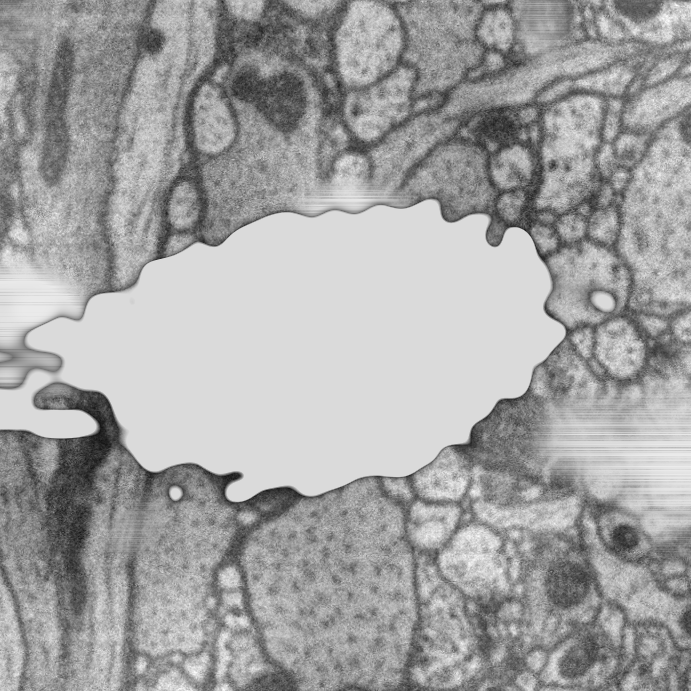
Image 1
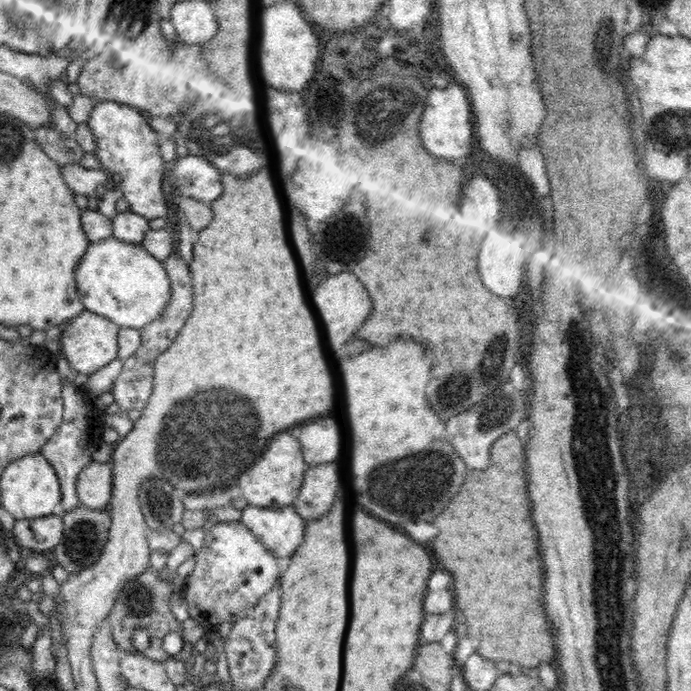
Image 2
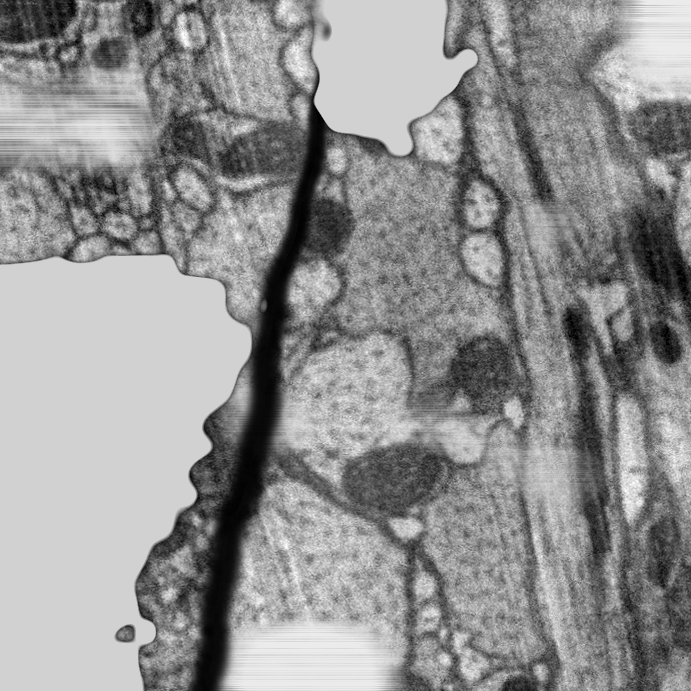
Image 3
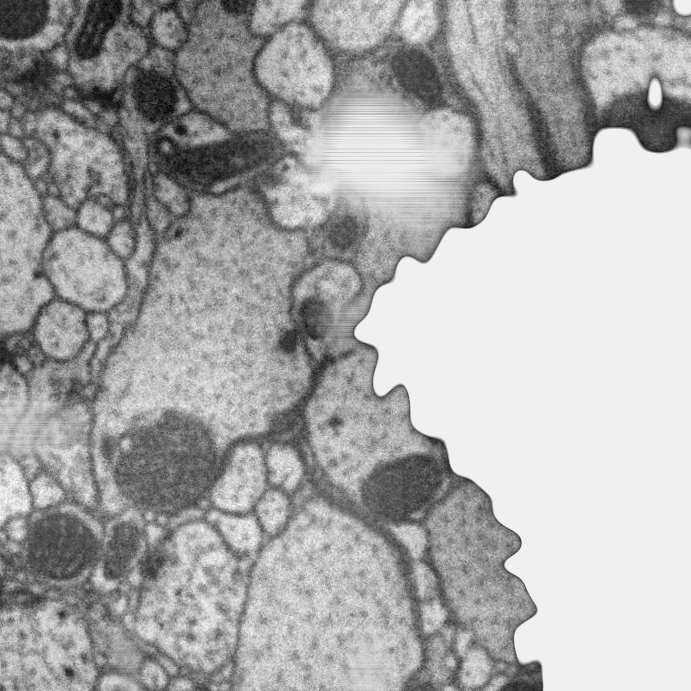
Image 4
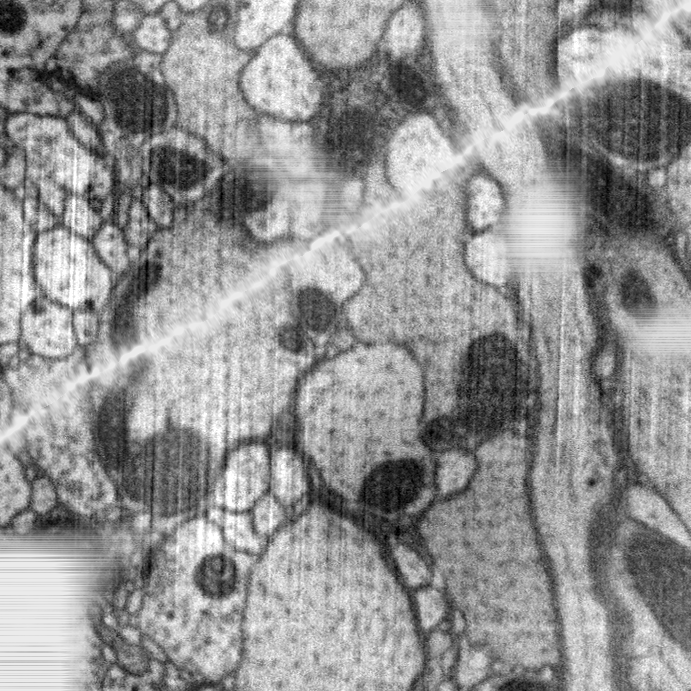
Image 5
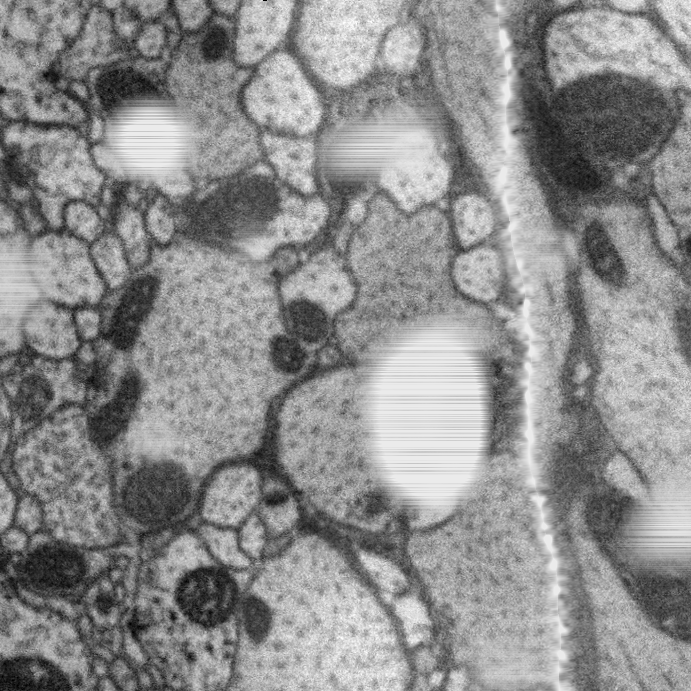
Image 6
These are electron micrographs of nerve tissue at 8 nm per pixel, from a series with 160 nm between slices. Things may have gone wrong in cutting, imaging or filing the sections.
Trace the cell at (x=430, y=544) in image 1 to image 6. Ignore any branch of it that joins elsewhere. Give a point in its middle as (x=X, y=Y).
(x=223, y=543)

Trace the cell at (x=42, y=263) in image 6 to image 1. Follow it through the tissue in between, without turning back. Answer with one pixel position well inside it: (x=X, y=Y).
(x=579, y=285)

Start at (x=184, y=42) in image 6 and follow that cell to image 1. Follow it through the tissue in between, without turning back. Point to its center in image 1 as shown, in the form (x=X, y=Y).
(x=440, y=22)

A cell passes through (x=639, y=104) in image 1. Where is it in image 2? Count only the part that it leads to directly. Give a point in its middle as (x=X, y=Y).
(x=2, y=93)

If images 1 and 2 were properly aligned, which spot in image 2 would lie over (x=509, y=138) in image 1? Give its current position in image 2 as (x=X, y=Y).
(x=207, y=140)

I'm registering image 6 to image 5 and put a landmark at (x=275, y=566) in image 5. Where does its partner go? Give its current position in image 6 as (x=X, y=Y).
(x=269, y=581)

